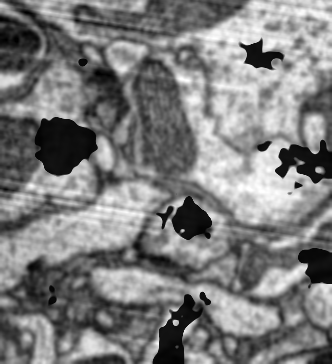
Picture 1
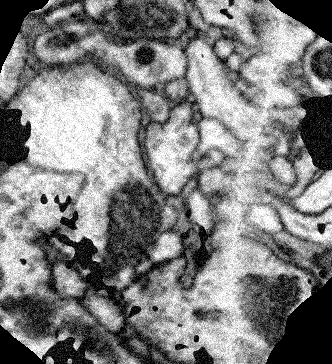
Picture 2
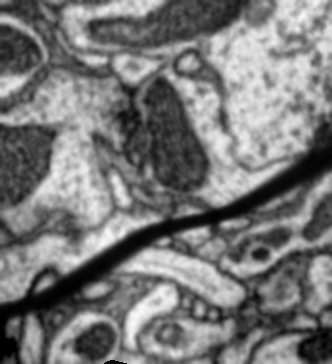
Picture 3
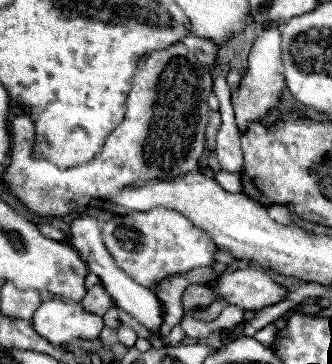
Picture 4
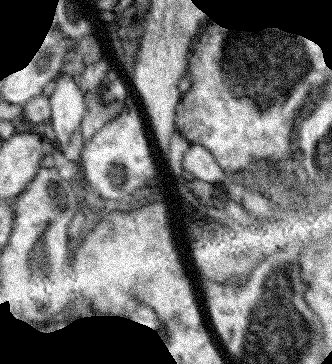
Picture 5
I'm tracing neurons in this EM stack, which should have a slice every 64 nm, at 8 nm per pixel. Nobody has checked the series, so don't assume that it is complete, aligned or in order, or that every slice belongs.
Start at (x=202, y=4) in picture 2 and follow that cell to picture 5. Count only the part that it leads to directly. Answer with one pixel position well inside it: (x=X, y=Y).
(x=45, y=56)

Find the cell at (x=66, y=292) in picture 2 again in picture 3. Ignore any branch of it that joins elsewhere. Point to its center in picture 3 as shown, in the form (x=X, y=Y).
(x=190, y=64)

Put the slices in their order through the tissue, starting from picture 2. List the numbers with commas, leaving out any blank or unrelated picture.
2, 3, 1, 5, 4

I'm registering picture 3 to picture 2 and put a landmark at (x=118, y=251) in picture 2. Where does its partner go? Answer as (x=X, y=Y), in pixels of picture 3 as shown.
(x=171, y=121)

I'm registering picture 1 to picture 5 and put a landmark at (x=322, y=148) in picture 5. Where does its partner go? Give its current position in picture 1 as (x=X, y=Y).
(x=23, y=66)

